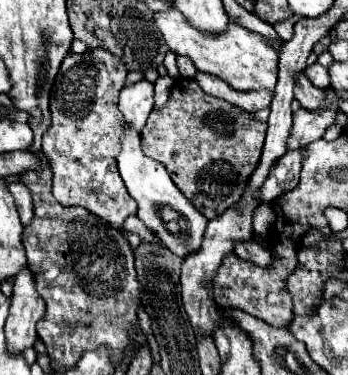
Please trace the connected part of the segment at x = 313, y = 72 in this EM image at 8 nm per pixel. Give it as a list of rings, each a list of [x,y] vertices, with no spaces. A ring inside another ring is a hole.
[[[313,63],[313,65],[305,67],[305,71],[303,71],[303,73],[305,73],[305,75],[307,75],[307,79],[309,79],[315,87],[319,87],[319,89],[327,89],[327,87],[331,85],[327,69],[325,69],[323,65],[319,65],[319,63]]]

